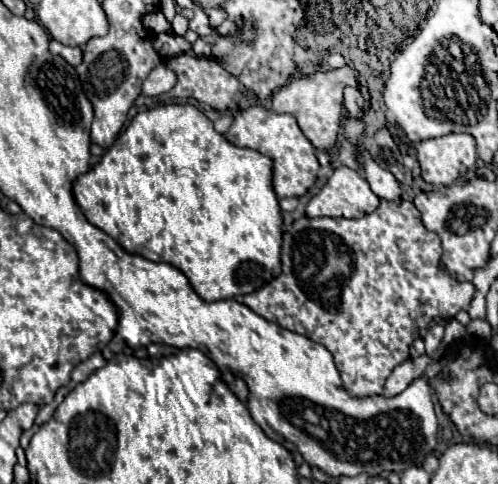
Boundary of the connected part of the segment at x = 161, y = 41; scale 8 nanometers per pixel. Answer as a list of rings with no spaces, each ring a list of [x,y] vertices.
[[[171,31],[157,35],[155,41],[153,41],[153,47],[165,59],[171,59],[171,57],[177,57],[181,53],[189,53],[191,51],[191,45],[185,41],[185,37],[179,37],[179,35],[171,33]]]

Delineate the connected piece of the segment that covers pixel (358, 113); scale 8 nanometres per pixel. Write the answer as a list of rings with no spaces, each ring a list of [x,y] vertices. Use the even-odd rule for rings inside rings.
[[[345,87],[345,101],[343,101],[343,105],[345,105],[345,109],[347,109],[347,115],[349,117],[353,117],[353,119],[357,119],[357,121],[363,121],[363,97],[361,97],[361,93],[359,93],[359,89],[357,87]]]

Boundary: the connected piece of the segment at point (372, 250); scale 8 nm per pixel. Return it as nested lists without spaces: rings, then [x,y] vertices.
[[[381,201],[377,211],[361,219],[303,217],[283,235],[281,275],[263,289],[245,295],[243,303],[255,313],[261,313],[267,321],[275,319],[281,327],[305,333],[313,337],[313,341],[325,345],[341,373],[343,389],[351,397],[373,397],[383,393],[383,385],[391,371],[409,359],[409,347],[415,337],[423,335],[421,329],[429,329],[431,321],[445,323],[453,319],[459,309],[469,307],[473,285],[457,283],[447,271],[441,271],[437,267],[441,255],[441,239],[421,225],[421,217],[411,201],[403,201],[401,205]]]

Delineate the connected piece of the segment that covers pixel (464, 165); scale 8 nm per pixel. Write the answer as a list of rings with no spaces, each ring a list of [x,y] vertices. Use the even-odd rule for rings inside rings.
[[[449,133],[437,139],[421,141],[417,147],[421,177],[435,185],[451,185],[459,175],[475,169],[475,139],[467,133]]]

